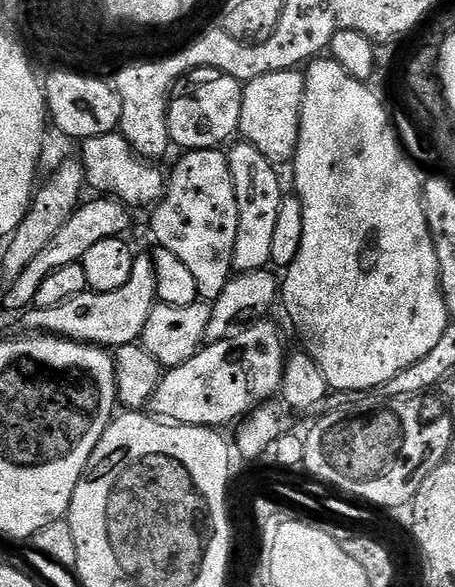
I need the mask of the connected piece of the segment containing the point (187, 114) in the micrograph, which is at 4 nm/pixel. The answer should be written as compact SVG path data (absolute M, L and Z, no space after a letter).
M223 74L209 76L212 77L194 85L185 96L173 95L168 101L170 138L172 144L180 147L180 150L220 148L233 139L232 135L235 137L239 133L244 84L233 76Z

